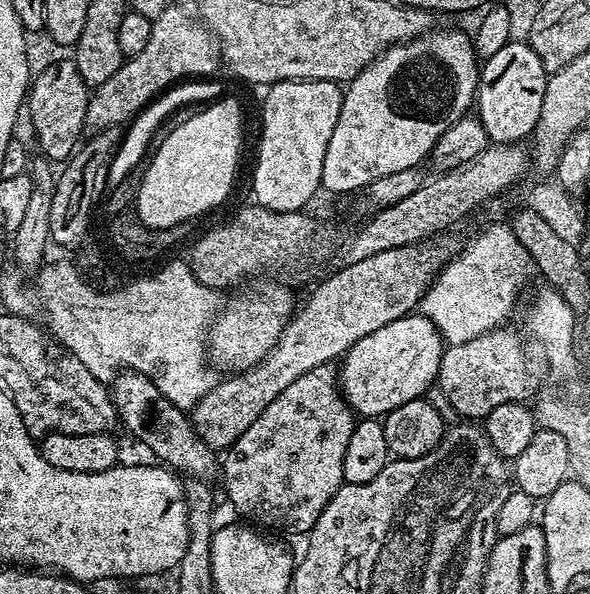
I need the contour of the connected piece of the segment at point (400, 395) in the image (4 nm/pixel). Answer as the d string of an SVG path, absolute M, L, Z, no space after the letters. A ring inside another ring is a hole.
M410 314L403 318L395 318L382 326L373 334L368 334L355 342L349 352L344 354L339 364L339 387L345 400L354 413L361 418L384 418L391 410L403 406L403 402L420 400L425 391L434 387L439 370L439 362L446 345L441 339L441 332L430 320L420 314Z

